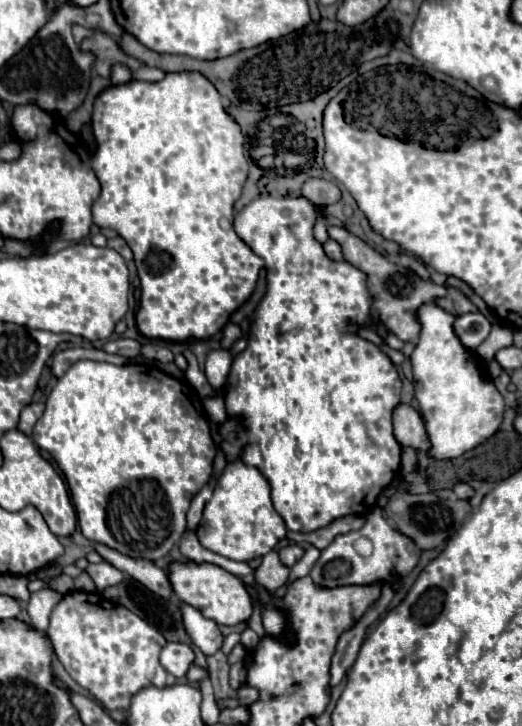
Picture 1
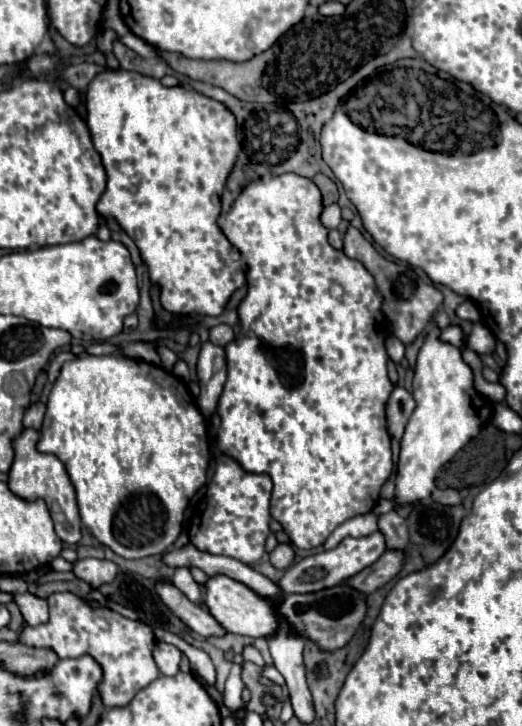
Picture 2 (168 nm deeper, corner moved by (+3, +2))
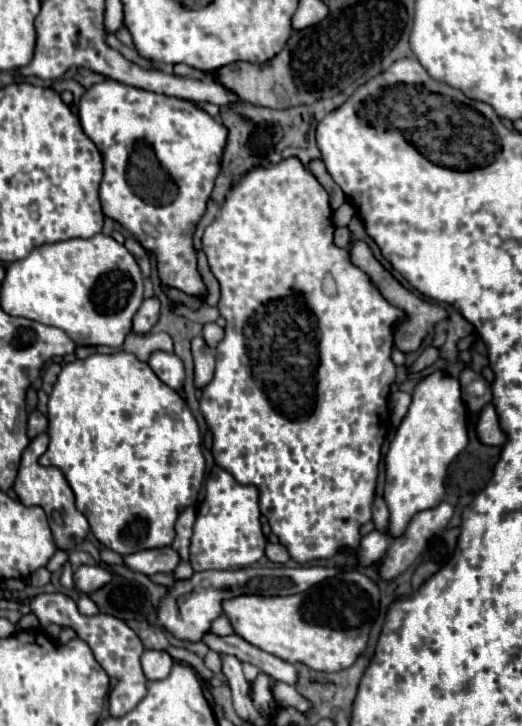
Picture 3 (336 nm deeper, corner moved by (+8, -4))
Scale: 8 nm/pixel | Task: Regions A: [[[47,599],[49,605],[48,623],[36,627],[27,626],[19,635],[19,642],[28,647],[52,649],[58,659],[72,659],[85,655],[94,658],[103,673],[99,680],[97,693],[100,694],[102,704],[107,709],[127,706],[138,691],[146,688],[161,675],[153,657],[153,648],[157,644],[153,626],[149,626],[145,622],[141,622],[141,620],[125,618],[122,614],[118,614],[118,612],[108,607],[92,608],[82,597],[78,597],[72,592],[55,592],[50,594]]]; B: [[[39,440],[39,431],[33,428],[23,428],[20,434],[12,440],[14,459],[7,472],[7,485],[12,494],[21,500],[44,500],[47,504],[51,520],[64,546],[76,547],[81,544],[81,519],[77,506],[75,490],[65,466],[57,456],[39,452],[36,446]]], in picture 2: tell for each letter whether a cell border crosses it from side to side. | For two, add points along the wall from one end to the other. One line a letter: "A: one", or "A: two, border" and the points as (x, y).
A: one
B: one

